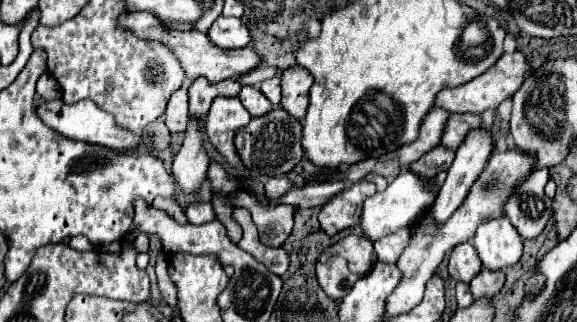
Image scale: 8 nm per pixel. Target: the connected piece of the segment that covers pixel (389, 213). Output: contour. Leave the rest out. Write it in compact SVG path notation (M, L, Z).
M403 169L391 183L385 191L381 193L375 193L371 197L367 197L367 201L363 203L363 209L361 209L361 217L359 217L359 225L363 229L363 235L369 239L369 241L377 241L389 233L395 233L397 229L401 227L409 227L411 221L415 221L427 207L433 205L435 201L435 195L439 191L439 187L443 185L443 181L446 179L446 172L441 172L435 179L431 179L435 183L435 193L433 191L427 191L425 185L429 181L423 181L419 179L415 173L411 173L409 169Z

